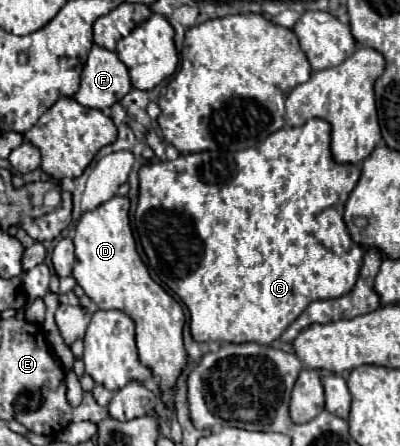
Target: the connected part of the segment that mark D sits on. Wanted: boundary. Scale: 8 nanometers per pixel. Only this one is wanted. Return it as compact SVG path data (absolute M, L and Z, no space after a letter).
M117 195L99 205L97 209L83 213L75 227L73 243L73 277L77 285L99 309L119 309L135 321L139 359L155 375L161 377L163 401L169 403L175 379L187 363L181 335L185 313L181 305L151 279L145 263L137 253L133 231L129 225L129 197Z

